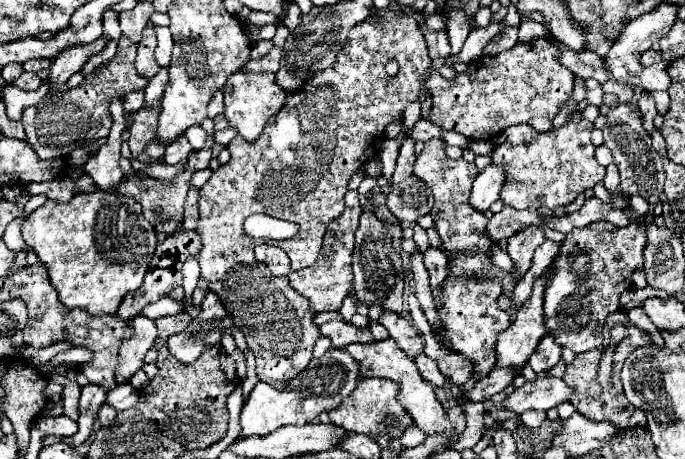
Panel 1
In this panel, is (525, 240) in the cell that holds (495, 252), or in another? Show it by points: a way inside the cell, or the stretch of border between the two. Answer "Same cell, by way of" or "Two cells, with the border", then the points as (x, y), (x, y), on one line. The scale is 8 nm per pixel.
Two cells, with the border (507, 250), (508, 255), (511, 257), (511, 260), (513, 261), (513, 264), (516, 264), (515, 272), (513, 272), (512, 275)

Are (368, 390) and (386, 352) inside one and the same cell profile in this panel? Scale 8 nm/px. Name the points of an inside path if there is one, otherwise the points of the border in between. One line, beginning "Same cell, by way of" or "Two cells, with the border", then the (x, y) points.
Two cells, with the border (361, 378), (381, 378), (383, 380), (392, 380), (399, 384), (401, 387), (400, 394), (398, 395), (399, 402), (412, 416), (415, 424)

